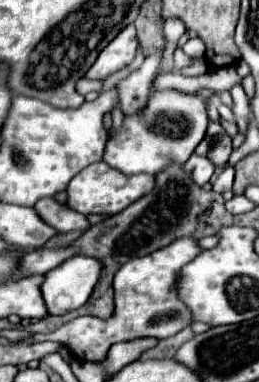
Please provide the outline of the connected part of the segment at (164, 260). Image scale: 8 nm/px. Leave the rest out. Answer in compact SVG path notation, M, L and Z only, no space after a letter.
M190 237L174 241L174 245L154 251L152 255L136 257L130 263L122 265L114 277L114 291L116 291L116 309L112 317L99 319L94 316L80 316L72 319L70 323L62 325L54 333L46 335L48 341L58 341L70 349L70 353L80 361L88 363L102 363L108 355L108 349L120 341L132 341L140 337L156 337L166 339L176 335L184 327L192 325L192 313L186 305L178 299L176 285L180 269L190 263L202 249Z

